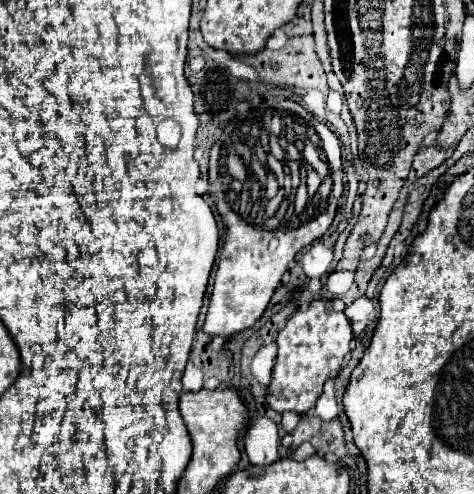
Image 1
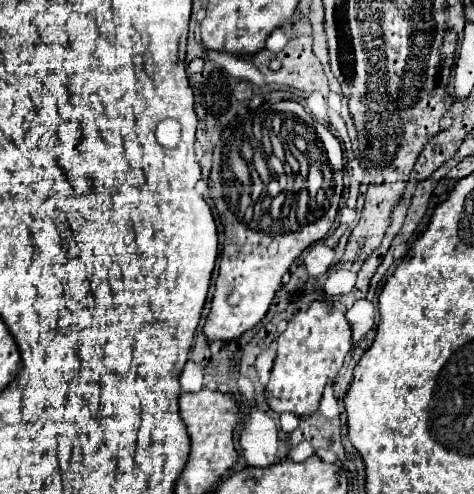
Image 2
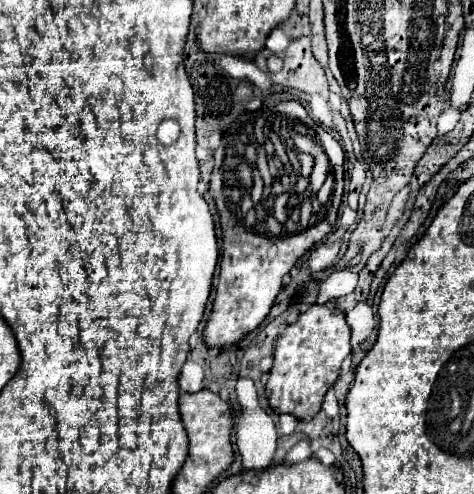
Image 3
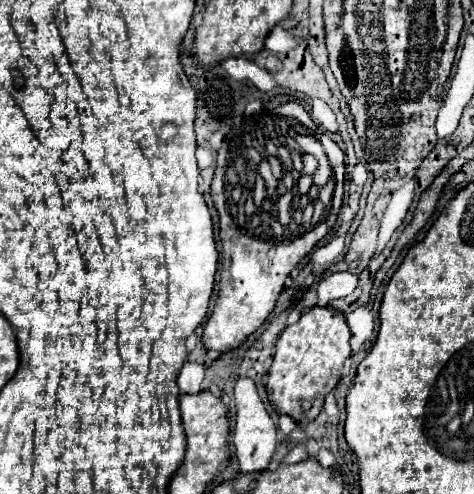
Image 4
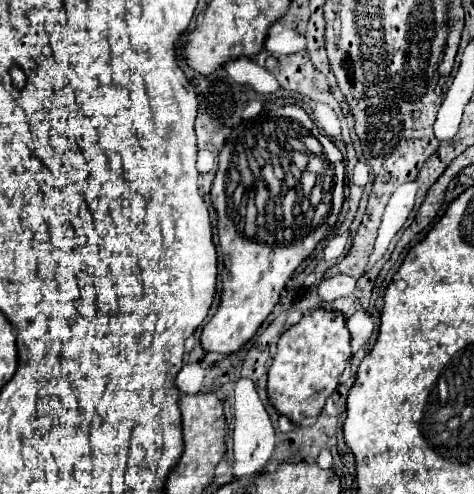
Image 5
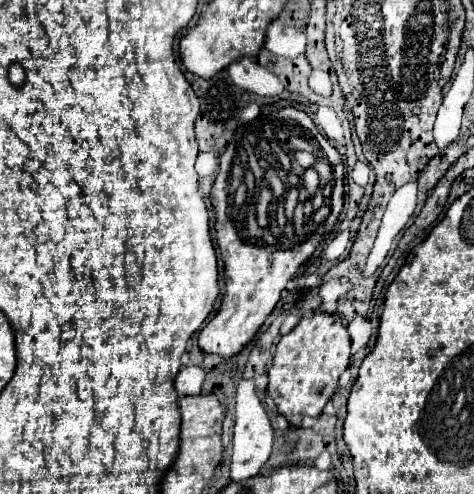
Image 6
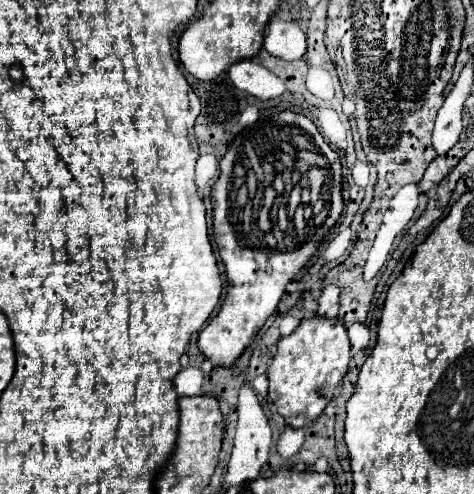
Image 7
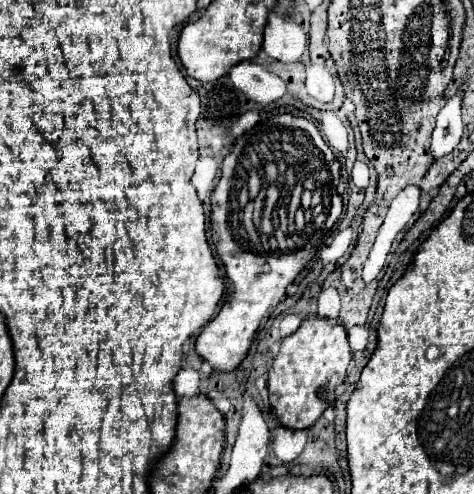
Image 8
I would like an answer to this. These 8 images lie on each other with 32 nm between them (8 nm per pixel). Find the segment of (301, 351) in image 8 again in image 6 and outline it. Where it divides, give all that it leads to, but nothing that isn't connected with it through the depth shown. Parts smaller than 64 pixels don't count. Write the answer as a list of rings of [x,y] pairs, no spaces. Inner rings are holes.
[[[316,310],[312,316],[304,316],[288,334],[278,342],[274,362],[268,370],[268,396],[274,400],[278,412],[286,416],[292,426],[300,426],[306,416],[316,418],[334,390],[338,378],[350,364],[350,334],[342,316]]]

